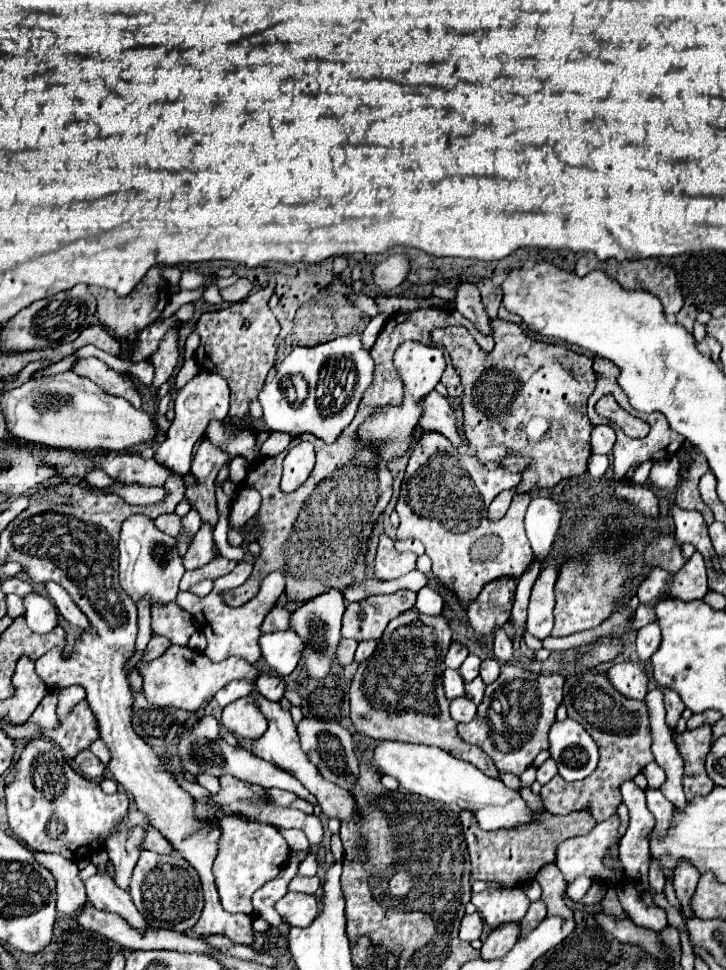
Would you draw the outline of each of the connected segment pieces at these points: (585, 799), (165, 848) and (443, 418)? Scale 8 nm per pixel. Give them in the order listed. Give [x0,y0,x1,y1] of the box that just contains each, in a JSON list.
[[540,673,652,821],[142,827,172,855],[420,391,462,447]]

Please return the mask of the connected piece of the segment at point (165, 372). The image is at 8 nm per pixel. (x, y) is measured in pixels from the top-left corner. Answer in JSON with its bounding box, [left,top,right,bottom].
[150,329,178,388]

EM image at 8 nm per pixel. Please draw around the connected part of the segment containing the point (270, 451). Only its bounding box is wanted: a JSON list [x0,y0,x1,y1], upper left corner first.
[260,432,294,455]

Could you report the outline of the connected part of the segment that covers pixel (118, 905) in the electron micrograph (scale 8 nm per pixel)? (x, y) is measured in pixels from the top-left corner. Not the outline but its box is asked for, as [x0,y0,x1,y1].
[86,875,148,931]

